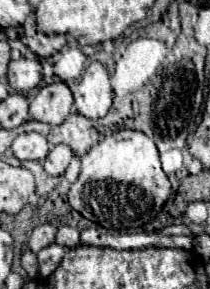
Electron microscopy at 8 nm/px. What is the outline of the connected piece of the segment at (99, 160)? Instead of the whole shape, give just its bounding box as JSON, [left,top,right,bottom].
[69,130,171,230]

